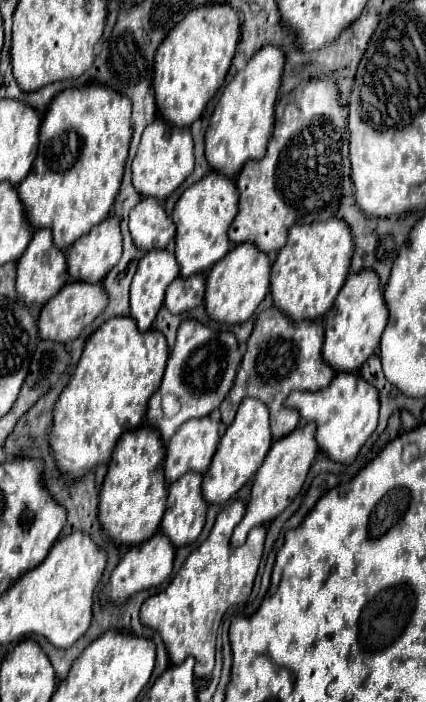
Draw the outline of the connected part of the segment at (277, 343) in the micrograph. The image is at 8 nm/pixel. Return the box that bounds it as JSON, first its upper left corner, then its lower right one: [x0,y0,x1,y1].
[220,307,334,439]

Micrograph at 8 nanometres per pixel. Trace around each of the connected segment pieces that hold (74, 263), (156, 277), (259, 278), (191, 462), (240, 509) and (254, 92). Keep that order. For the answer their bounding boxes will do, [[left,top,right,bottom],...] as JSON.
[[66,217,122,283],[130,249,178,331],[206,243,270,323],[166,417,218,483],[140,501,266,677],[206,45,284,179]]

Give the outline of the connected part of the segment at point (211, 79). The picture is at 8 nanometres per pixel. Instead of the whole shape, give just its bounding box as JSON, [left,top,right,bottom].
[152,5,240,127]

